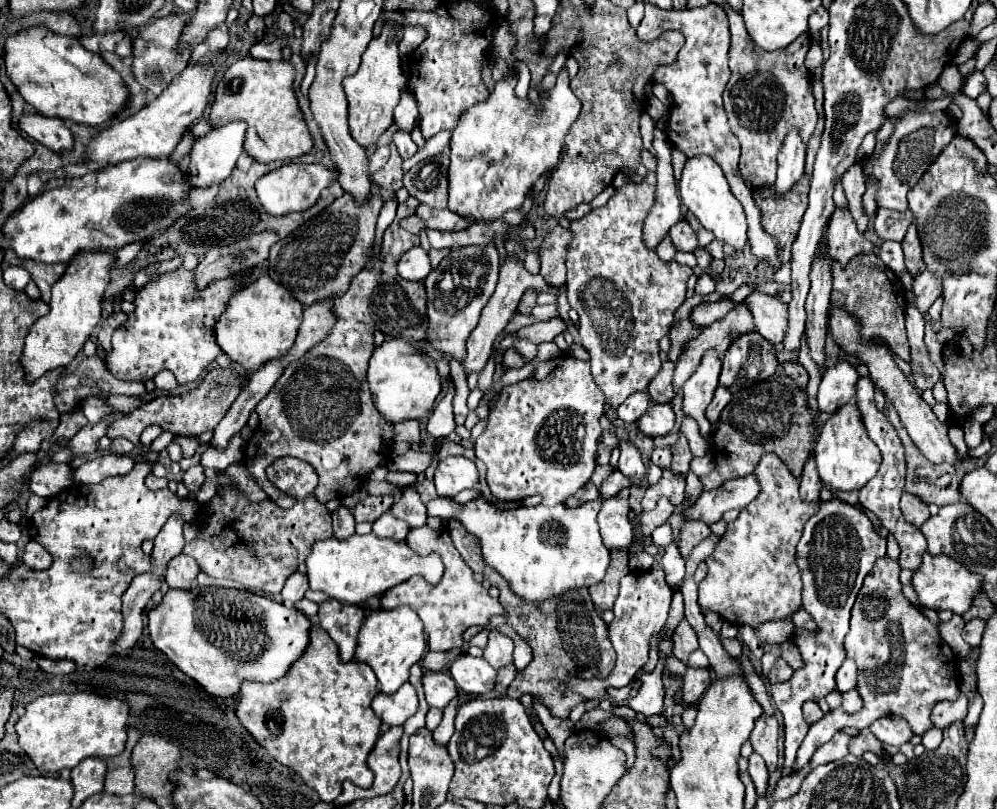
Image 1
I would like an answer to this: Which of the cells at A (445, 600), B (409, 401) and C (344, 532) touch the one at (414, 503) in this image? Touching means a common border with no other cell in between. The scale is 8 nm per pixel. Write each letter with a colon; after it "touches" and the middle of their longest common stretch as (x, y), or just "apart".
A: touches (418, 527)
B: apart
C: apart

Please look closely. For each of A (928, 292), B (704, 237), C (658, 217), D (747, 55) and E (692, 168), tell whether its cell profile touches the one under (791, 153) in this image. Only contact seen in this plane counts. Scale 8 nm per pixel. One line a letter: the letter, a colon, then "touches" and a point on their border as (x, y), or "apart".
A: apart
B: apart
C: apart
D: touches (779, 151)
E: apart

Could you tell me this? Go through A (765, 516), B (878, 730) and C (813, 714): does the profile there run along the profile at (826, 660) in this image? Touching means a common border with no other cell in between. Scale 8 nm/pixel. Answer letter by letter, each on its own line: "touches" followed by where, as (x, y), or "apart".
A: touches (795, 553)
B: apart
C: touches (802, 710)

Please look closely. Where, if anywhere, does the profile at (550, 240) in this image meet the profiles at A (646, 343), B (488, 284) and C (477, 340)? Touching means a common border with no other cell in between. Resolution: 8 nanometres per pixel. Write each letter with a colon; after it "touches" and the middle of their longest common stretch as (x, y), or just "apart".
A: touches (565, 257)
B: apart
C: touches (547, 283)

